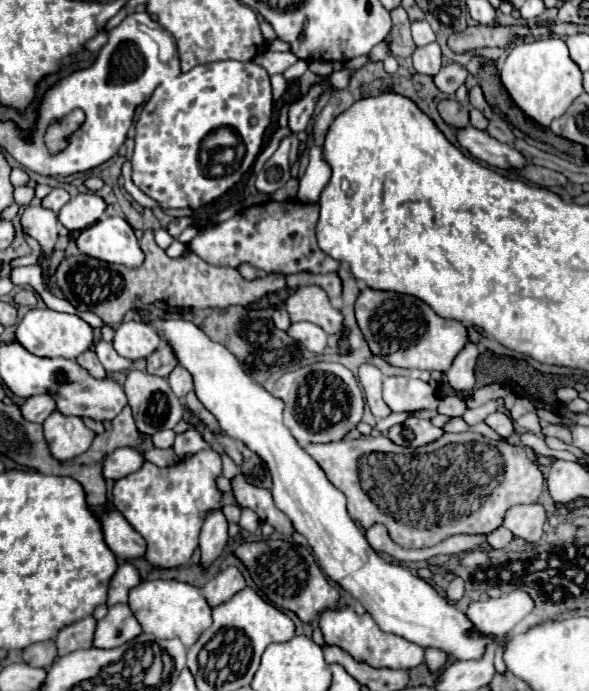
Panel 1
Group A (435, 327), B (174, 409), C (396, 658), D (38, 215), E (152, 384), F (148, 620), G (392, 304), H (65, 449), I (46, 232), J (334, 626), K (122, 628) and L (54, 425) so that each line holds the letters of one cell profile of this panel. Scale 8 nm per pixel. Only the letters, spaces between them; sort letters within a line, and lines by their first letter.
A G
B E
C J
D I
F
H L
K

